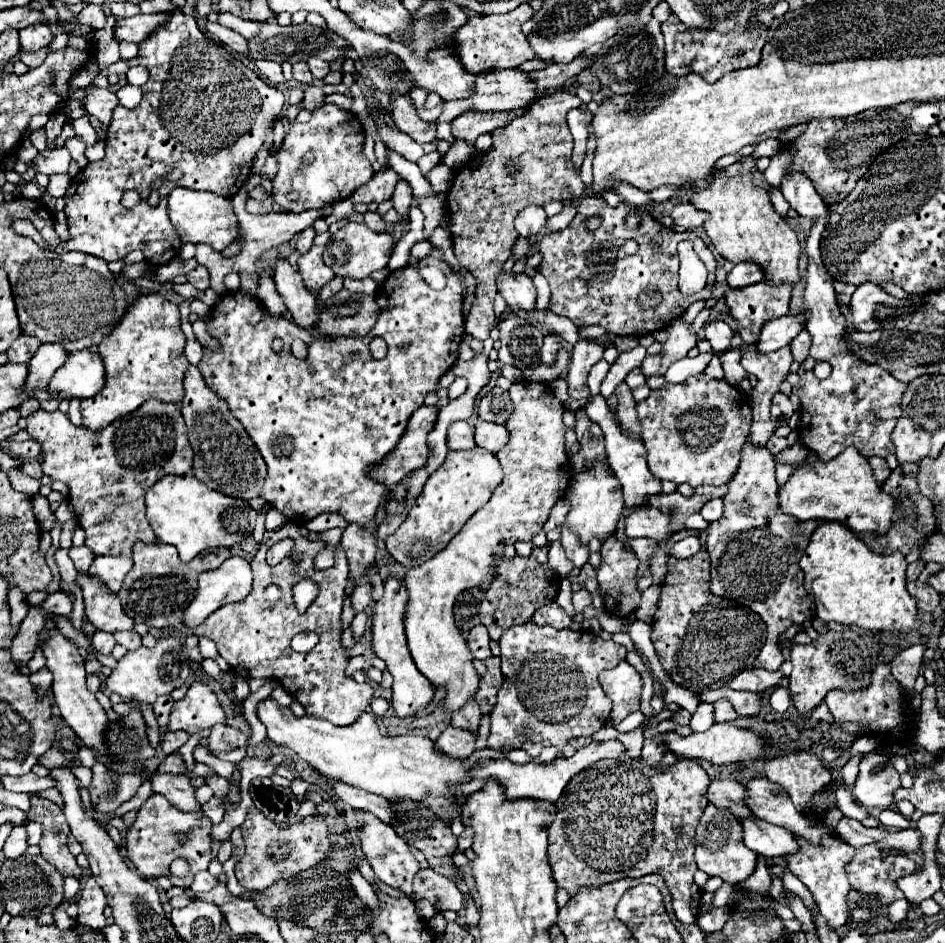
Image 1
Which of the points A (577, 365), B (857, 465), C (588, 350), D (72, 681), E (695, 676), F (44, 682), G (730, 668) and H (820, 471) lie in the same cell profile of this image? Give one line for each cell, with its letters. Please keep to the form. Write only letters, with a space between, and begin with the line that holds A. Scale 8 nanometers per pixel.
A C
B H
D
E G
F

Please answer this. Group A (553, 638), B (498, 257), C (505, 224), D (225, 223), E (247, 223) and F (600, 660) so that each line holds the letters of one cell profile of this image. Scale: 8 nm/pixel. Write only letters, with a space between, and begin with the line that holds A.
A F
B C
D
E

